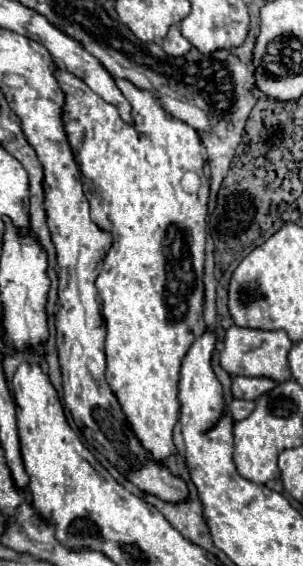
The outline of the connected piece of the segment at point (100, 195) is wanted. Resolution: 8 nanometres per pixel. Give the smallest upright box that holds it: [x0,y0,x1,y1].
[56,71,209,463]

